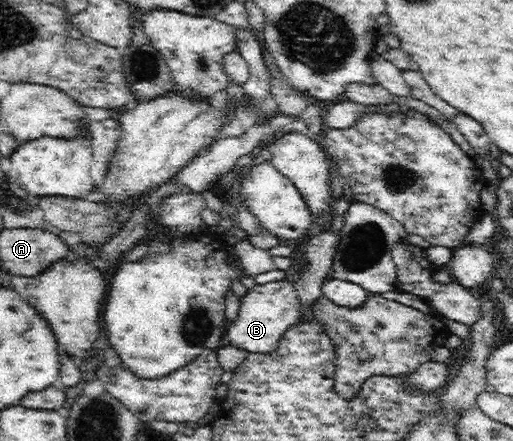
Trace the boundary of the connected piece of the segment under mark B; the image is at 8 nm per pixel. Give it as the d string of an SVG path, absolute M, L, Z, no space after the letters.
M284 279L266 284L255 284L247 290L245 297L241 300L237 319L226 328L226 336L234 347L242 348L249 353L268 354L278 348L284 332L306 317L292 282Z

